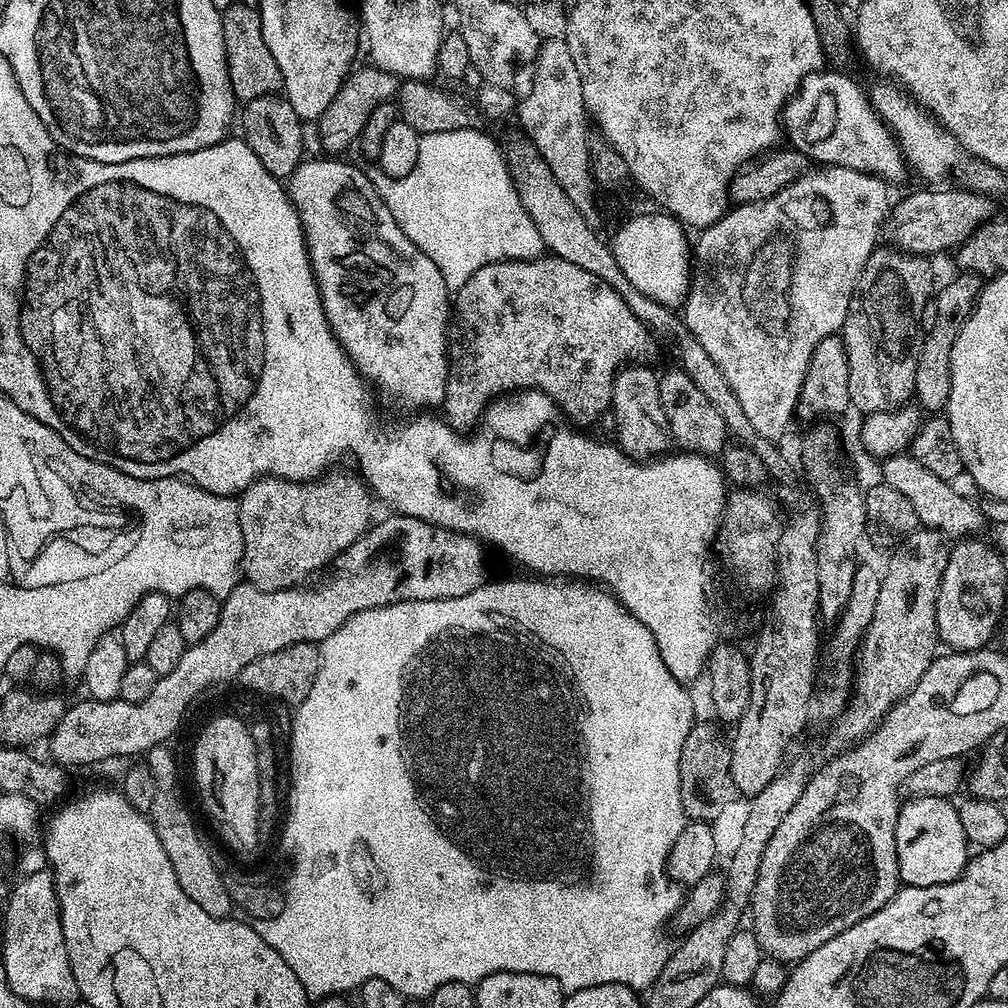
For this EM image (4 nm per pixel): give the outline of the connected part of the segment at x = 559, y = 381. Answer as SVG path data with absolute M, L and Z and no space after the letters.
M541 254L535 260L499 260L493 264L487 264L482 266L482 270L474 270L474 274L470 274L468 281L461 288L455 289L454 292L448 330L448 381L442 405L443 419L447 420L453 429L468 430L484 415L485 408L492 403L495 397L517 390L537 388L539 392L546 393L556 403L557 408L573 425L588 426L584 424L598 419L603 412L609 411L615 376L629 362L639 361L641 359L639 356L646 355L652 340L654 341L653 333L649 332L648 327L633 314L630 306L626 306L626 302L616 291L606 282L602 282L602 278L582 270L582 266L574 266L574 262L566 262L551 254Z

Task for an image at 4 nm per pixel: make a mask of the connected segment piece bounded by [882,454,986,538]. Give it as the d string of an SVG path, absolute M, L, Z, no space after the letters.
M910 454L889 456L883 461L883 483L900 491L914 506L919 523L944 534L948 538L972 538L986 527L981 505L967 500L949 481L938 478L937 474L928 470L922 462L918 462Z

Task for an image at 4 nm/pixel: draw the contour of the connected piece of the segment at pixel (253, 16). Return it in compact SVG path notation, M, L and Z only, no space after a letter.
M232 4L228 9L223 9L220 22L230 86L237 101L247 102L254 98L277 95L282 88L282 74L278 70L278 62L274 62L274 54L270 54L270 46L266 46L266 38L262 38L259 11L253 5L251 8L248 4Z

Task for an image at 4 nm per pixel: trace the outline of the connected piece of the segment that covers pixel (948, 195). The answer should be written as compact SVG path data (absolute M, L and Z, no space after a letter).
M944 186L941 192L912 192L891 205L886 221L887 243L901 252L914 252L920 256L935 257L935 252L954 250L976 228L997 215L997 201L991 196Z

